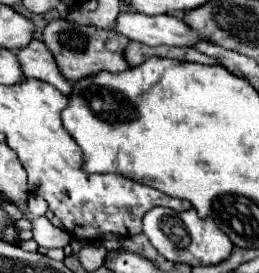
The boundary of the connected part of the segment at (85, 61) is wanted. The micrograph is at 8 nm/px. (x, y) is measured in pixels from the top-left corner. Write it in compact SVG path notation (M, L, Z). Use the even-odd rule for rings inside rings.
M54 20L46 26L44 30L44 44L50 48L54 54L60 72L66 76L70 82L78 82L88 76L96 76L96 72L120 72L128 70L130 64L124 60L124 48L128 46L128 38L112 32L112 30L100 30L94 26L82 26L82 24L72 24L68 20ZM62 32L64 32L64 44L62 44Z

